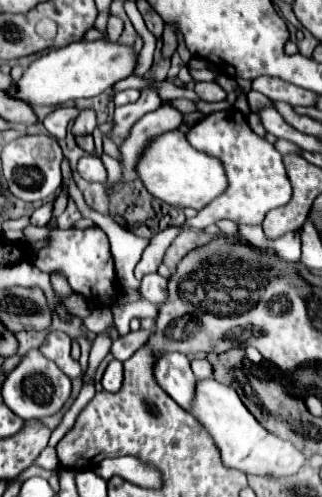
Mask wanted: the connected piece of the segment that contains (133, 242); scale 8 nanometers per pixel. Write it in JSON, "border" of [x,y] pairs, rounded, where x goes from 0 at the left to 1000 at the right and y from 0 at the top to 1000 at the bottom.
{"border":[[[208,320],[196,324],[189,332],[196,340],[196,356],[208,360],[208,372],[214,372],[214,392],[220,400],[233,400],[239,416],[252,421],[252,429],[276,441],[289,441],[301,449],[301,457],[314,457],[326,465],[326,473],[339,477],[339,489],[345,489],[345,509],[351,509],[351,525],[357,525],[357,549],[363,549],[363,561],[376,569],[376,577],[407,577],[407,581],[425,581],[432,577],[432,565],[419,561],[413,553],[413,541],[419,533],[432,529],[438,521],[438,509],[444,501],[457,497],[457,481],[425,477],[413,473],[407,465],[382,461],[370,449],[357,449],[345,437],[332,433],[314,433],[289,421],[276,421],[258,404],[258,392],[245,388],[233,364],[220,364],[220,340],[214,340],[214,328]]]}

